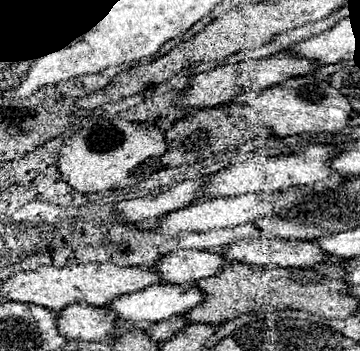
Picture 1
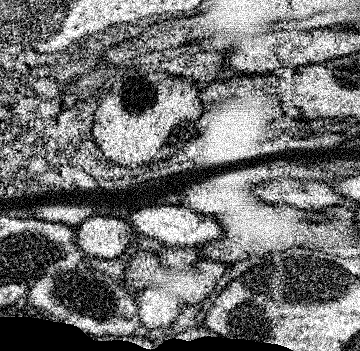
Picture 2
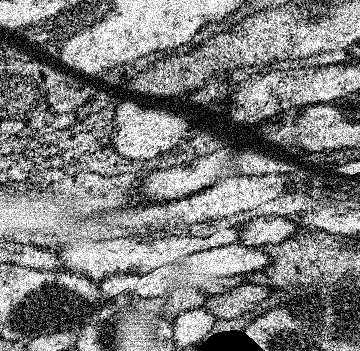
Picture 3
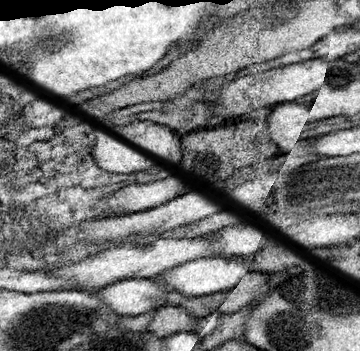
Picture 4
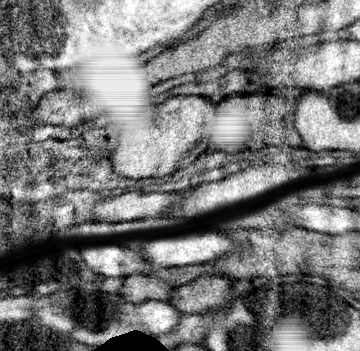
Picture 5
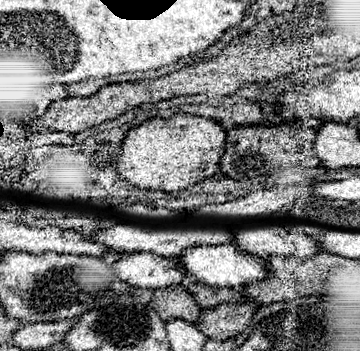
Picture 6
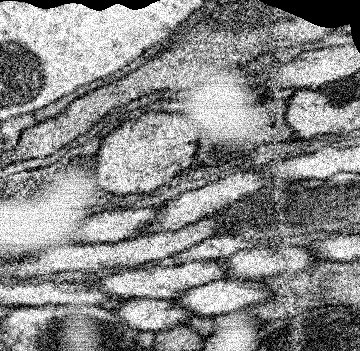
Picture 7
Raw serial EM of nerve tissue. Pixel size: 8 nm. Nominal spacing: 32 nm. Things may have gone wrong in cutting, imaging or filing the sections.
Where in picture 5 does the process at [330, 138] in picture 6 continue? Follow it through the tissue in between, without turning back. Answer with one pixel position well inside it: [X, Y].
[347, 121]

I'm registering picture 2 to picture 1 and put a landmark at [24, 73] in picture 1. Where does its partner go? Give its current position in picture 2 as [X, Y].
[59, 21]

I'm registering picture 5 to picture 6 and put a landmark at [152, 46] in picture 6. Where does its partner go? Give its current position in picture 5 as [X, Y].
[126, 32]

